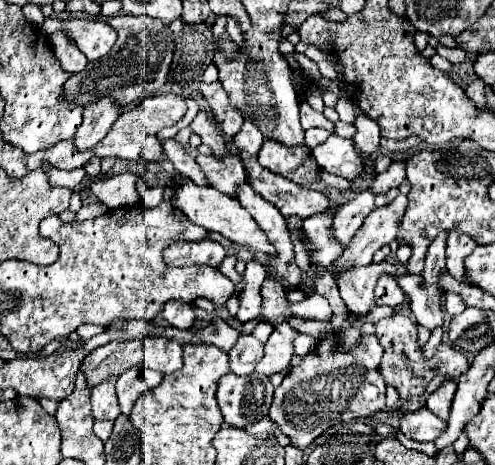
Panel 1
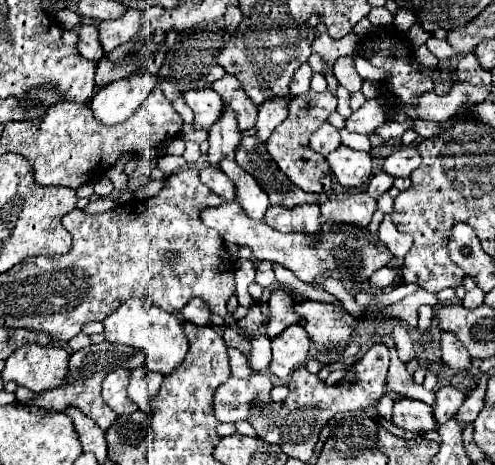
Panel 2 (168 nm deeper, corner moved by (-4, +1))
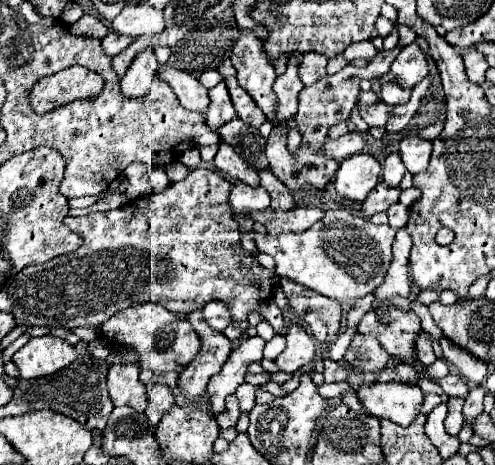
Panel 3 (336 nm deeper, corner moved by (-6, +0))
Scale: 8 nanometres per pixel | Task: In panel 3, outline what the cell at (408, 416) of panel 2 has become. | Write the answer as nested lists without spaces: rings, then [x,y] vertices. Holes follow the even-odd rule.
[[[398,382],[364,384],[358,390],[358,398],[372,416],[386,418],[402,428],[414,422],[424,404],[424,394],[418,386]]]

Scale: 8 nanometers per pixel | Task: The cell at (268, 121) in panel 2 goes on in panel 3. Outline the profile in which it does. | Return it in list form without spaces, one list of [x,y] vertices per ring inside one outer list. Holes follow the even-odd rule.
[[[300,54],[292,56],[288,60],[288,70],[276,78],[272,90],[276,96],[276,114],[274,114],[274,124],[286,124],[288,120],[294,118],[298,110],[298,92],[304,88],[304,84],[298,78],[298,60]]]

